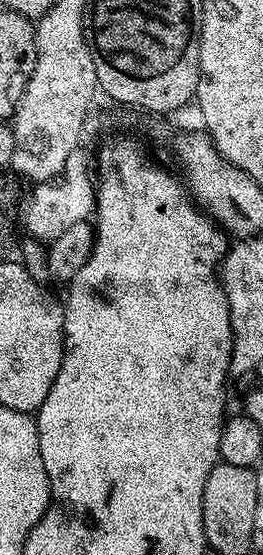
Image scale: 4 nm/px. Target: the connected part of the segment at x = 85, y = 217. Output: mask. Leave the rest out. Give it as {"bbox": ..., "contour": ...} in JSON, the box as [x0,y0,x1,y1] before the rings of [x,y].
{"bbox":[22,147,96,242],"contour":[[[79,147],[68,155],[68,163],[64,163],[62,173],[53,181],[40,181],[31,188],[34,190],[30,198],[22,205],[22,225],[33,240],[52,242],[74,223],[91,220],[96,196],[96,169],[91,154],[89,157],[84,149]]]}

